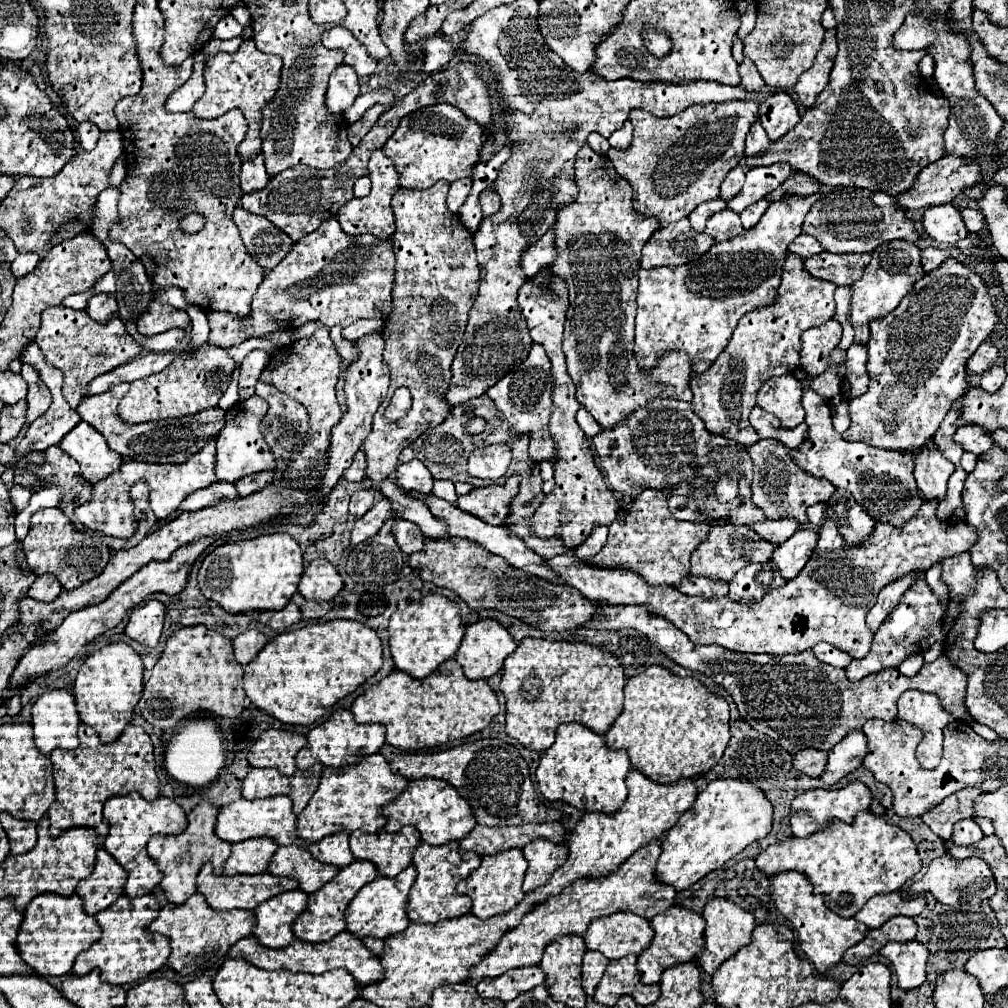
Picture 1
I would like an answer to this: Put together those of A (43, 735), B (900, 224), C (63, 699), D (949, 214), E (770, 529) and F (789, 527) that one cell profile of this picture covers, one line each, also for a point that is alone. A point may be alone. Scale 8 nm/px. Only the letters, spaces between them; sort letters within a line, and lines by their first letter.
A C
B
D
E F

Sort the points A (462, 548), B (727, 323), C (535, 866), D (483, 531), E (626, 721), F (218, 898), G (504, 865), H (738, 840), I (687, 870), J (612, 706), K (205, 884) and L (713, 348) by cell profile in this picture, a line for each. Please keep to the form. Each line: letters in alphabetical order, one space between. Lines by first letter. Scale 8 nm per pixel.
A
B L
C
D
E
F K
G
H I
J

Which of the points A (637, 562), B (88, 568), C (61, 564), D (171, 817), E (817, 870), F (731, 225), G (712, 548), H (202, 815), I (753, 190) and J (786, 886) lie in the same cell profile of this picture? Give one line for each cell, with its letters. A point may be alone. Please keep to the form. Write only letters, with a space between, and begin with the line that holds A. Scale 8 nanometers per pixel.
A
B C
D
E
F
G
H
I
J

